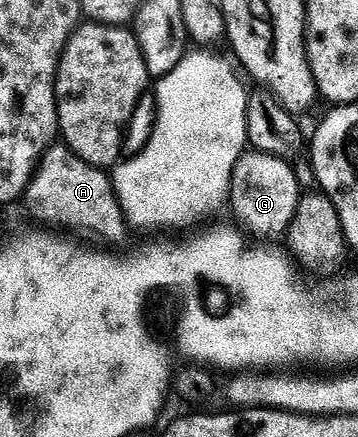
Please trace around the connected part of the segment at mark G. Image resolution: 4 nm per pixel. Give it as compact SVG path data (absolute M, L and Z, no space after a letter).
M245 153L239 159L231 179L229 207L244 230L250 231L258 240L281 238L288 232L298 205L303 196L303 189L295 172L286 171L276 156L262 153Z

